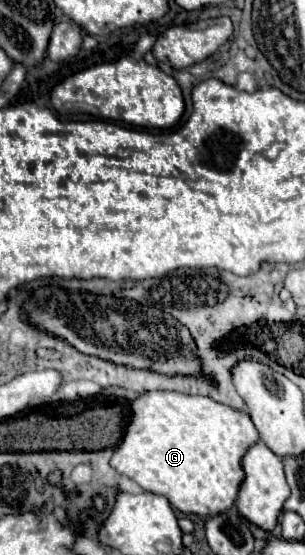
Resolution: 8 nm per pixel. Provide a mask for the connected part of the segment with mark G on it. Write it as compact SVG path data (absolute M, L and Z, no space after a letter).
M143 392L141 396L127 400L127 404L131 410L129 424L121 444L111 456L111 466L119 474L131 478L147 492L167 496L171 508L183 514L213 516L235 504L239 484L243 482L243 452L259 442L259 434L247 414L205 396L187 396L179 392Z

